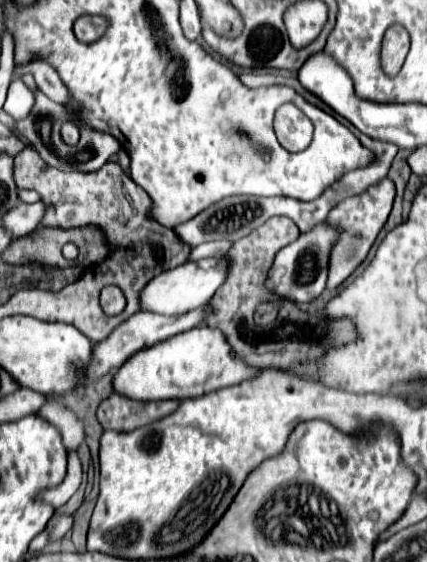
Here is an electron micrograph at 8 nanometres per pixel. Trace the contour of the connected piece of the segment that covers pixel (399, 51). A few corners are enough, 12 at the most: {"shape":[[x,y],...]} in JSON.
{"shape":[[391,25],[383,37],[381,67],[397,75],[409,51],[409,33]]}

